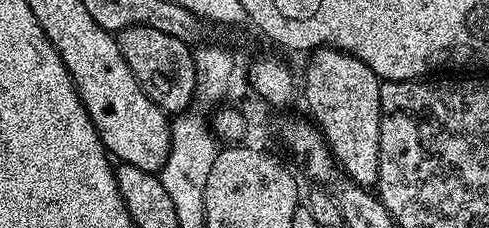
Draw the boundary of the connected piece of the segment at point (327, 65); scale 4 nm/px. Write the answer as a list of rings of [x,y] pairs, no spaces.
[[[316,48],[306,64],[306,108],[349,183],[373,189],[380,174],[380,81],[366,63],[338,48]]]

